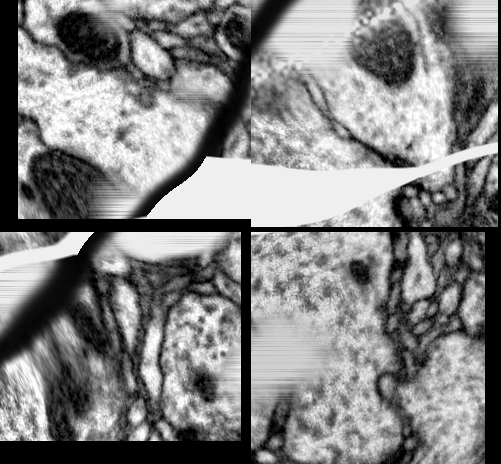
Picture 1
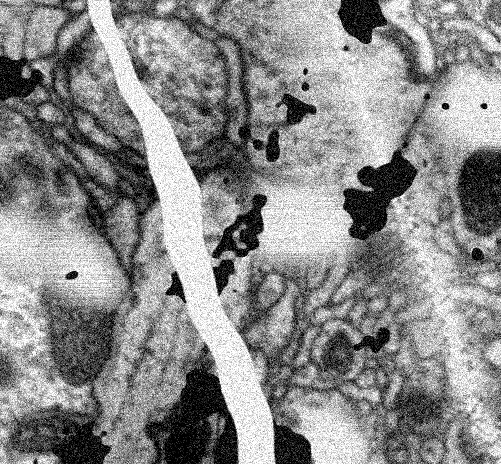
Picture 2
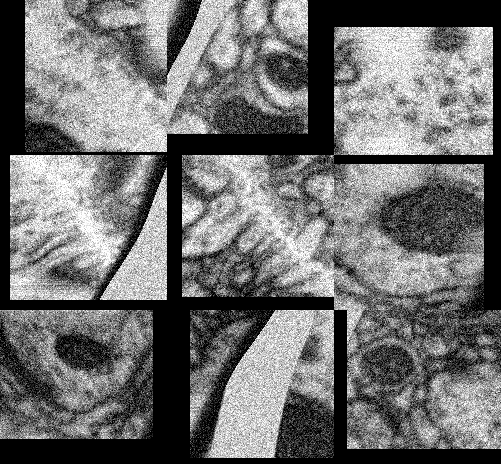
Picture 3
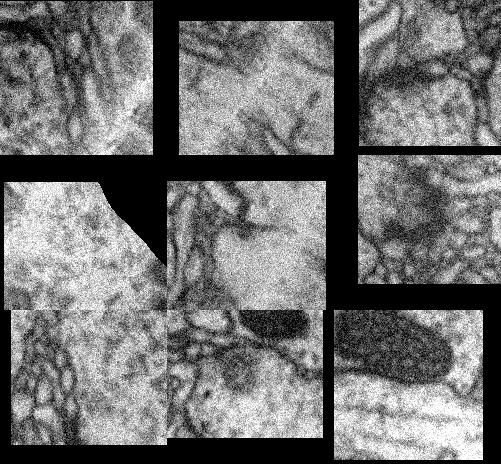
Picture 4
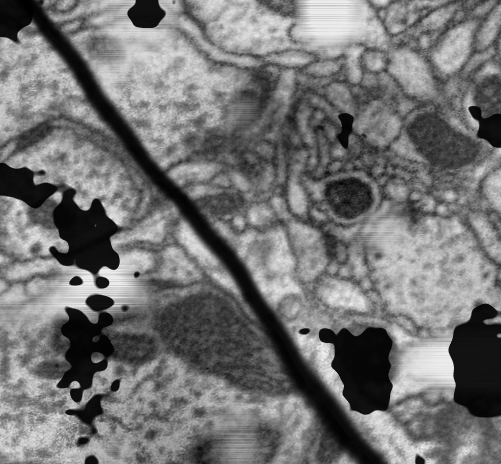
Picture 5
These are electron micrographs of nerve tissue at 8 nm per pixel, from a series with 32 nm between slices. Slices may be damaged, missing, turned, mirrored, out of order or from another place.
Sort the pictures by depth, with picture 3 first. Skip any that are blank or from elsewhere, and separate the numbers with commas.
3, 5, 1, 2, 4

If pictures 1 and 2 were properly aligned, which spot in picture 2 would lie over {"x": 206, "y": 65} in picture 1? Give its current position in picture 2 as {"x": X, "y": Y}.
{"x": 287, "y": 344}

